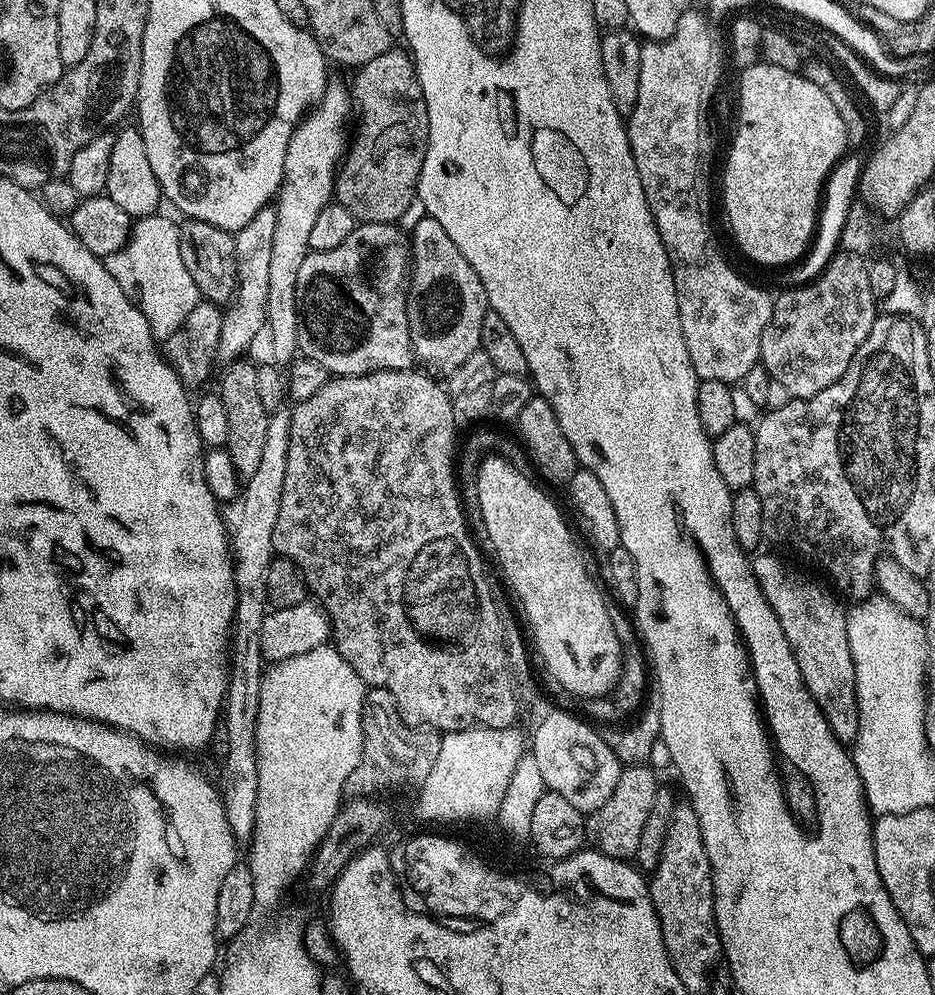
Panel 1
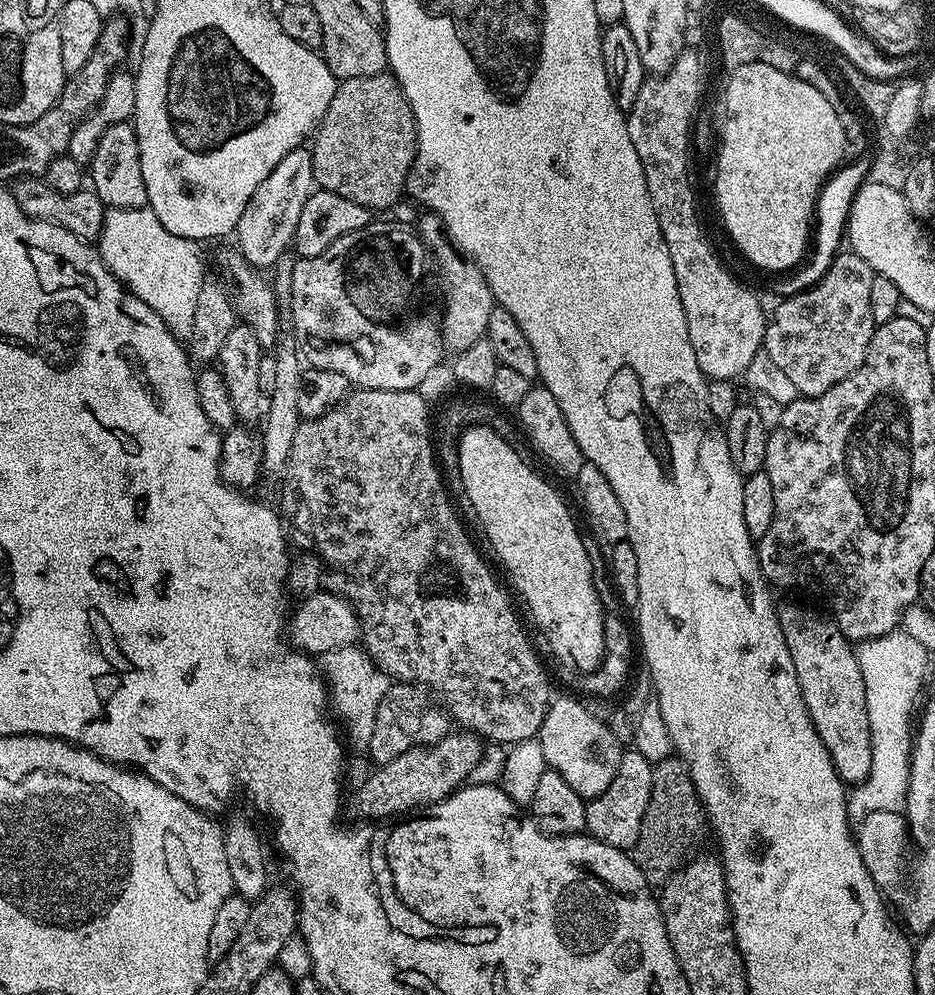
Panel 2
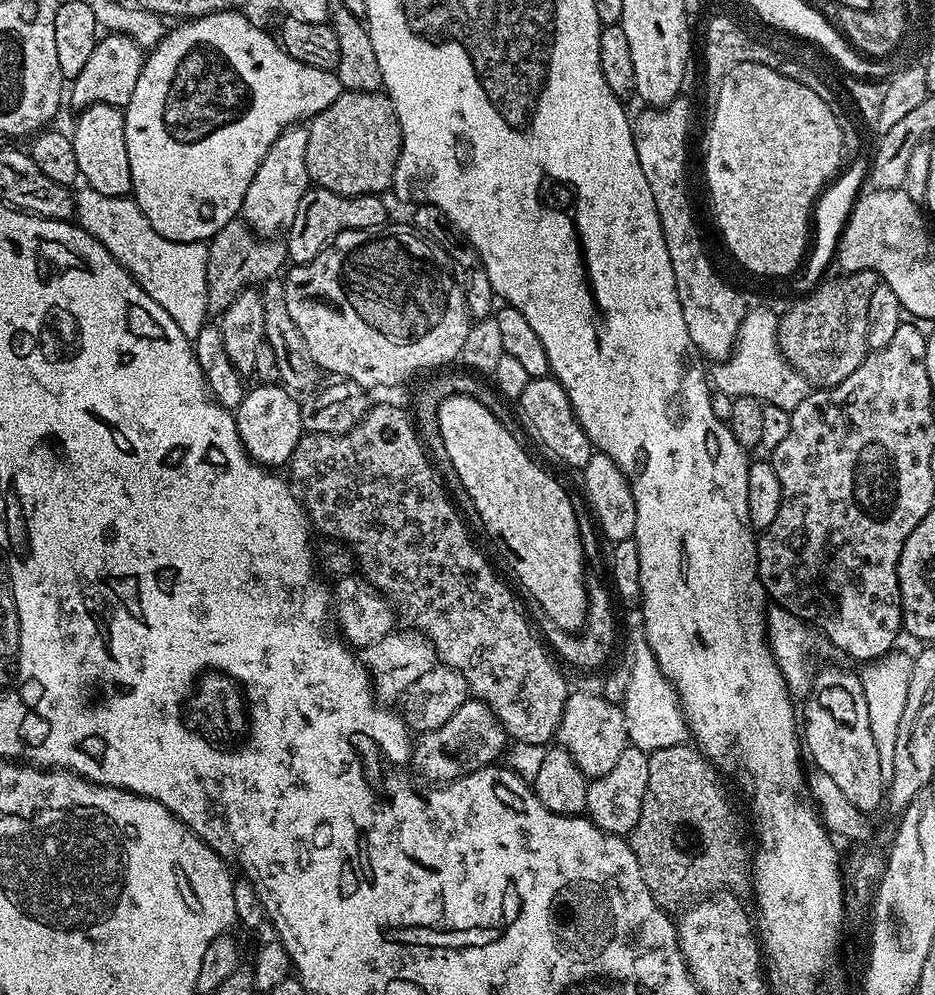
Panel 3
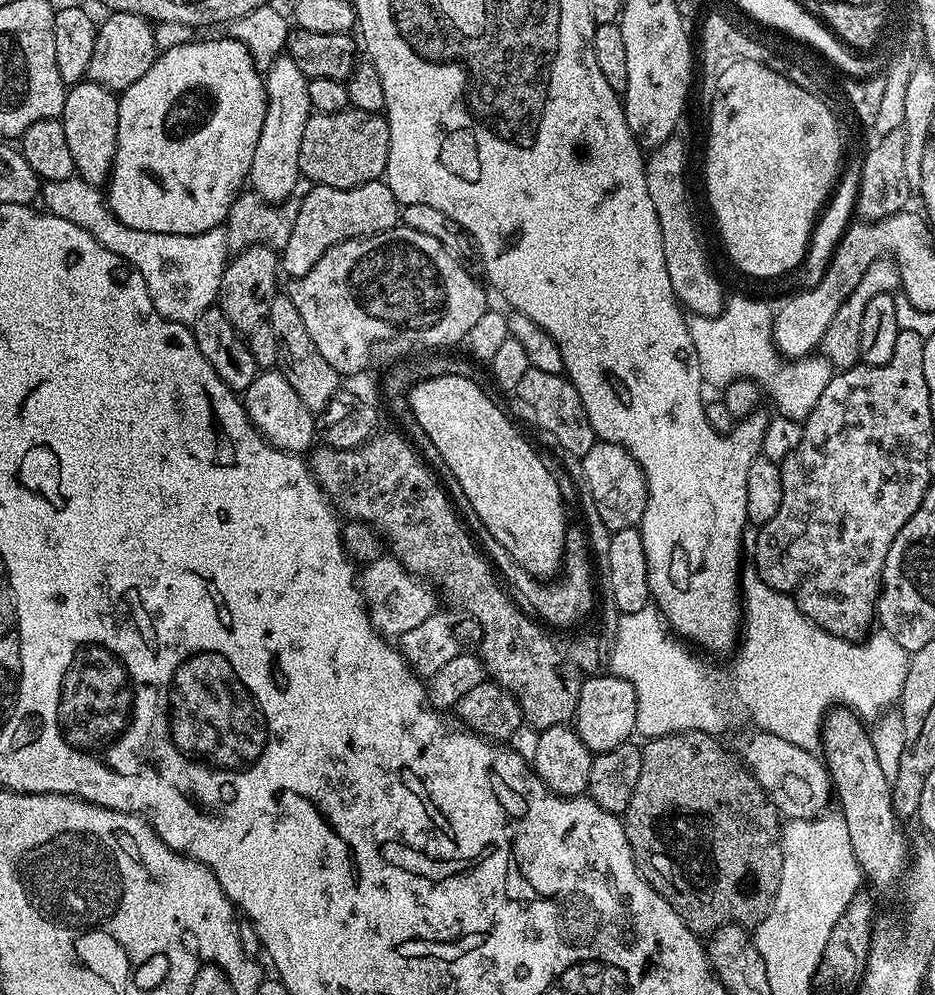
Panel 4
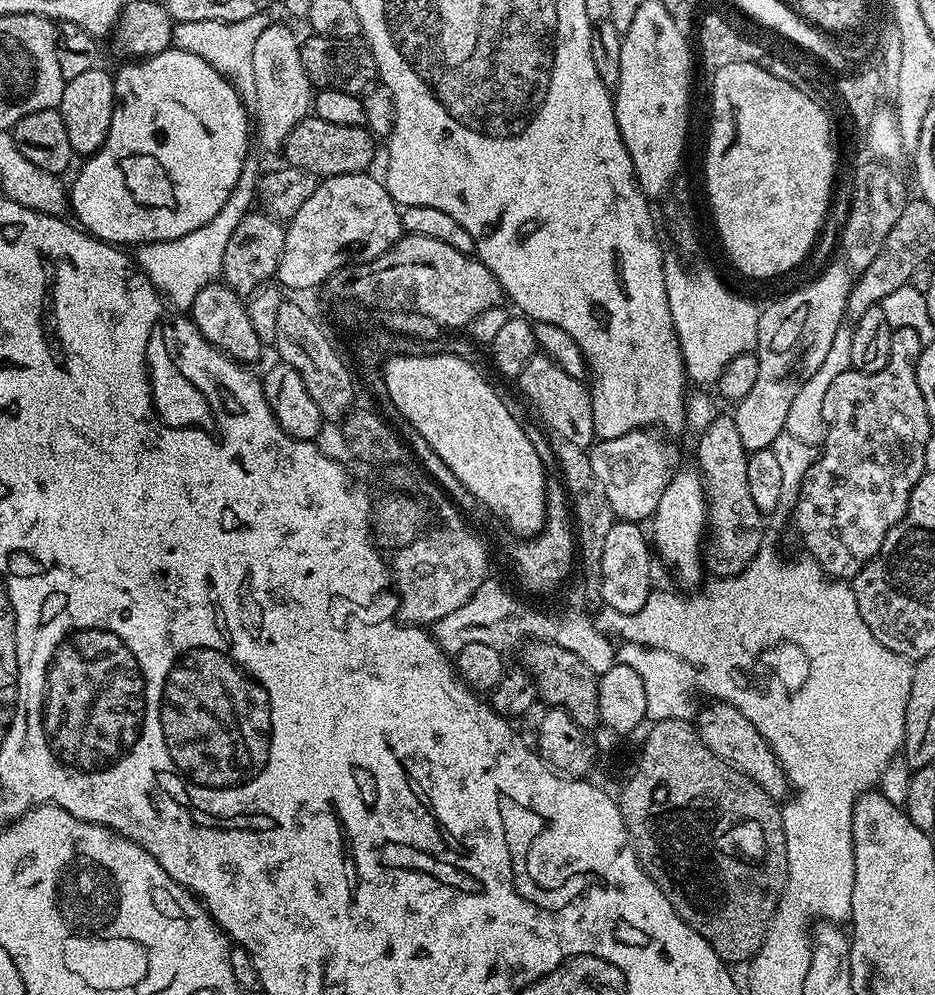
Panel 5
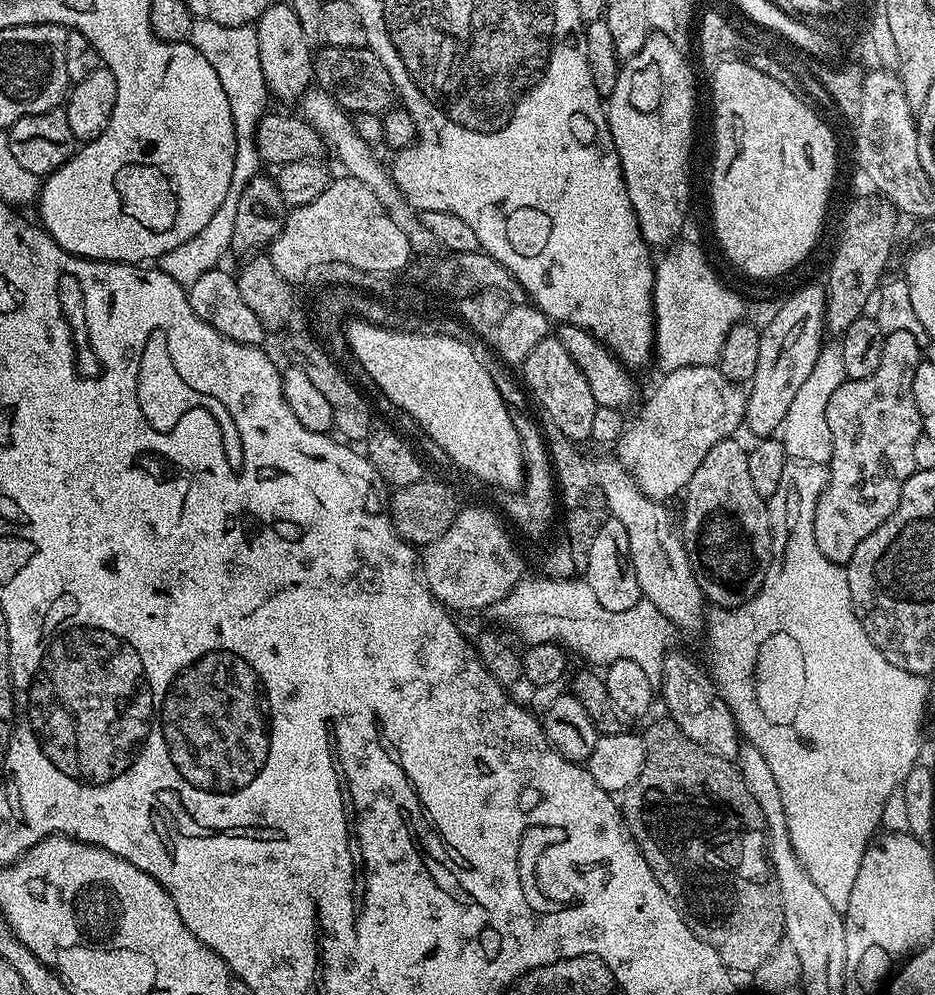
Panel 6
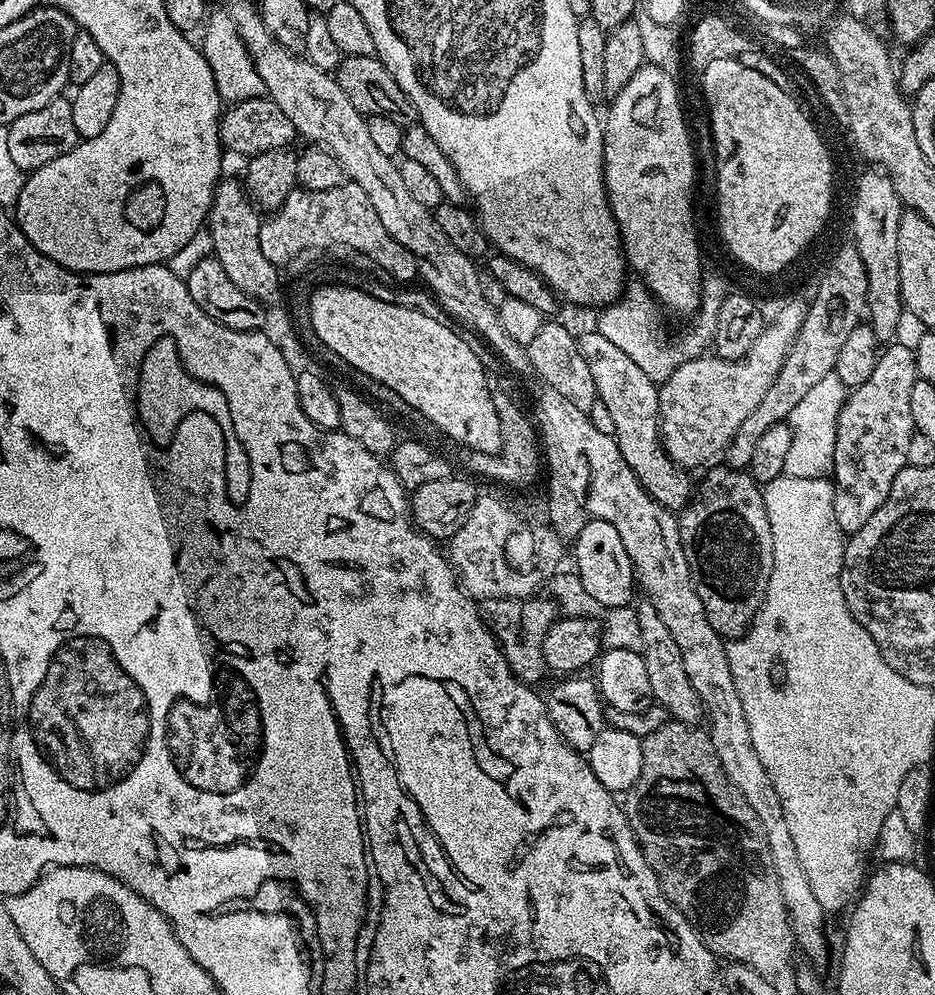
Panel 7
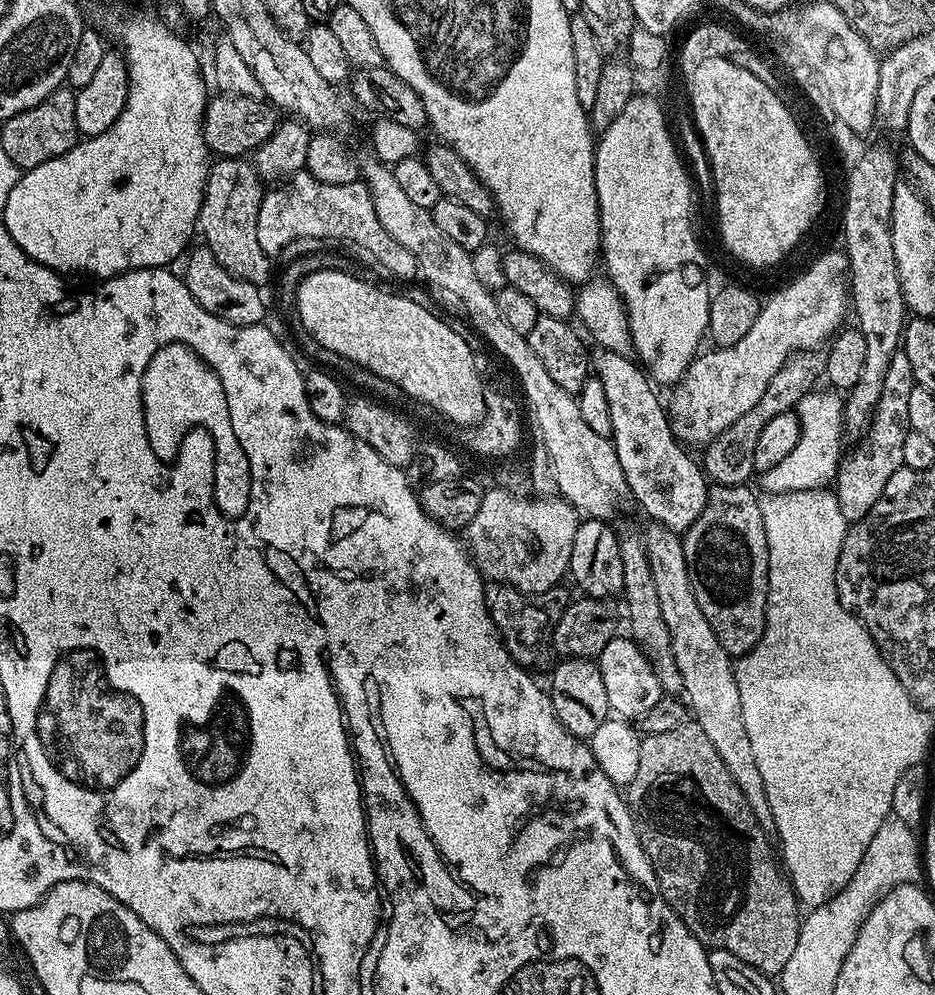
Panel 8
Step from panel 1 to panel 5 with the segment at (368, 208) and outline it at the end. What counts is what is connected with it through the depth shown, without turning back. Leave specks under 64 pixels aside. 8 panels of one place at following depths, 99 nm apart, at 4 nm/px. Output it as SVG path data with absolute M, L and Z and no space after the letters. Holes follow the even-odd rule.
M315 114L308 119L298 122L294 130L286 138L282 149L287 163L298 170L306 170L318 178L337 176L338 174L354 174L368 172L371 169L372 159L376 156L376 144L367 127L334 126L334 122L326 122Z

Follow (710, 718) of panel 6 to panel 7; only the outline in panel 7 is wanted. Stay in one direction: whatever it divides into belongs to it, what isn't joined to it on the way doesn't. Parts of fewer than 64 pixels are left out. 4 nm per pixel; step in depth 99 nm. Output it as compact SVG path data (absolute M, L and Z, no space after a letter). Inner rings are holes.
M646 598L635 605L638 628L640 630L639 653L646 662L646 678L650 678L650 690L655 703L668 711L673 720L681 720L684 724L699 725L705 719L704 703L698 696L698 690L686 678L686 670L682 666L682 650L678 650L678 642L674 642L670 630L666 630L666 622L654 610L654 606Z

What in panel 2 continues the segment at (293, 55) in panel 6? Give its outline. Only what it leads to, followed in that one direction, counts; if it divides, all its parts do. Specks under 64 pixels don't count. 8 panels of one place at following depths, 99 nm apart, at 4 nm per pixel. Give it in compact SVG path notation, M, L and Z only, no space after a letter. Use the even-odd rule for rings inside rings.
M301 146L290 150L274 170L254 190L254 198L246 202L246 210L242 210L242 218L238 218L234 233L235 247L246 258L246 262L257 270L275 269L281 263L284 247L291 245L296 239L298 217L302 215L302 206L306 206L306 198L314 191L314 166L312 153Z

